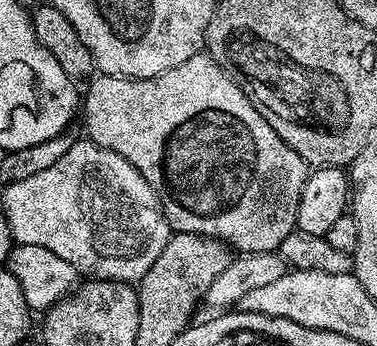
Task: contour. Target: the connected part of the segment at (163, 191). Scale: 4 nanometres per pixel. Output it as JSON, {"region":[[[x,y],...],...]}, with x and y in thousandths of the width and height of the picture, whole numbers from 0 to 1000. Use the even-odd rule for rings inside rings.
{"region":[[[525,156],[509,162],[485,191],[464,191],[419,220],[379,225],[377,231],[353,231],[342,220],[273,220],[249,217],[233,234],[231,251],[220,266],[220,335],[225,324],[225,382],[223,390],[247,413],[268,428],[294,434],[316,445],[411,549],[411,561],[427,587],[427,604],[438,610],[438,627],[448,633],[448,653],[459,671],[504,671],[531,682],[557,682],[573,694],[589,694],[607,708],[610,720],[626,723],[639,734],[666,728],[735,728],[745,714],[751,688],[772,676],[788,653],[788,621],[793,618],[793,572],[804,561],[804,538],[814,526],[825,486],[809,462],[729,387],[729,376],[703,350],[703,327],[679,312],[645,272],[637,243],[615,220],[599,214],[581,188],[565,176],[565,165],[552,156]],[[533,335],[565,335],[565,358],[531,358]]]}

